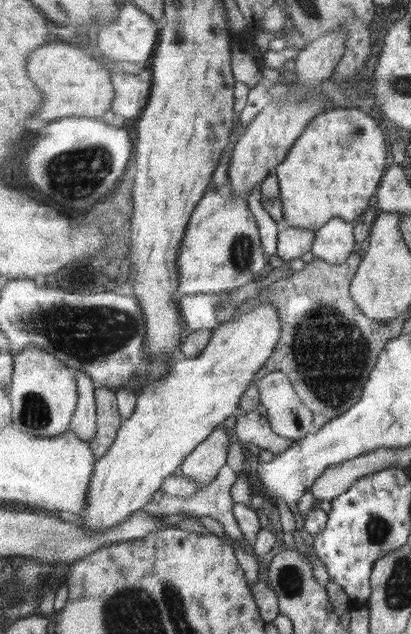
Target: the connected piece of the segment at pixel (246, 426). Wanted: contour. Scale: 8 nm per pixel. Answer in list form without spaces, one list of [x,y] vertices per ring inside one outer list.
[[[256,410],[238,412],[237,435],[241,443],[252,442],[260,449],[266,449],[273,454],[284,453],[288,450],[288,438],[284,438],[272,428],[269,418],[262,416]]]

